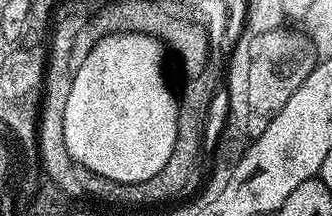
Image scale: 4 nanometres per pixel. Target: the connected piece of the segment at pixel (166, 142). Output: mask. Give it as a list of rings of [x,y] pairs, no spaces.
[[[113,31],[108,36],[94,43],[90,52],[83,59],[83,65],[79,73],[75,76],[75,81],[71,86],[70,94],[67,95],[67,105],[63,111],[63,139],[67,139],[67,151],[71,159],[82,170],[88,171],[94,177],[104,177],[106,181],[112,181],[118,185],[142,185],[147,179],[157,177],[159,171],[171,159],[171,151],[177,145],[177,114],[179,108],[179,97],[169,86],[169,81],[165,78],[165,57],[163,45],[154,36],[149,36],[142,31]]]

